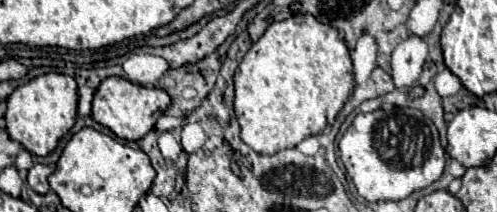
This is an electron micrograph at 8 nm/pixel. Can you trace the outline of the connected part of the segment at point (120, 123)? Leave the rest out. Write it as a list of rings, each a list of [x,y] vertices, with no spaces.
[[[111,76],[111,78],[105,78],[95,90],[91,118],[101,126],[109,128],[121,140],[139,140],[149,130],[153,130],[157,116],[161,116],[169,108],[169,104],[171,104],[171,96],[163,88],[153,88],[153,86],[145,88],[125,78]]]

